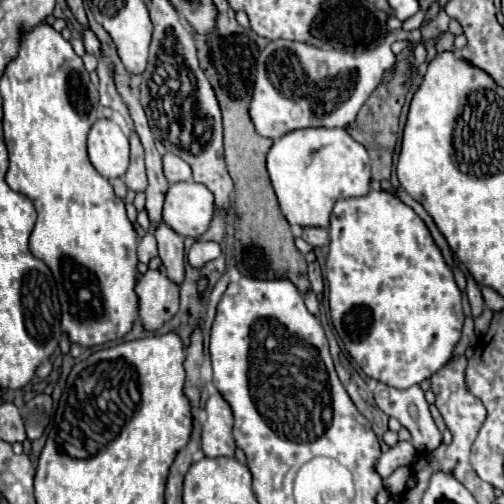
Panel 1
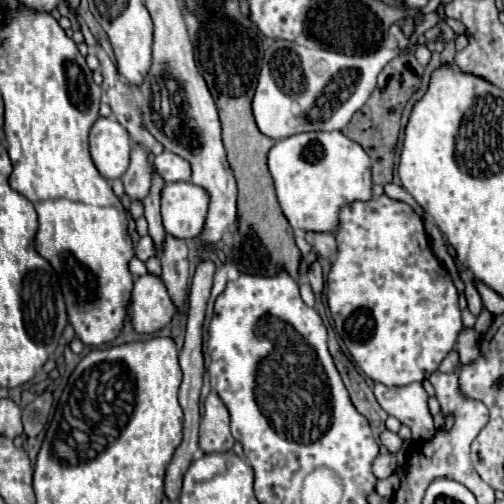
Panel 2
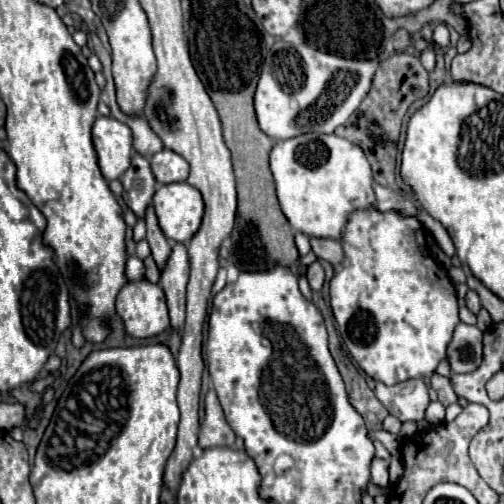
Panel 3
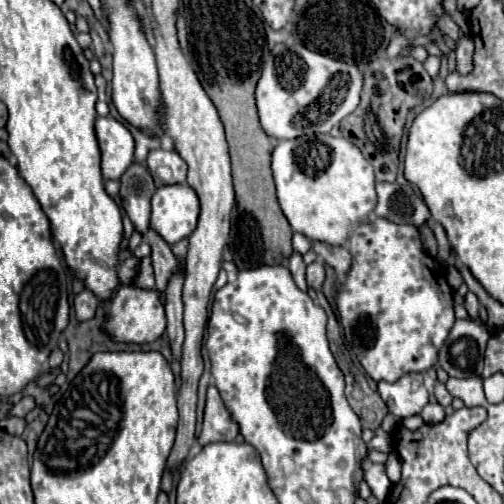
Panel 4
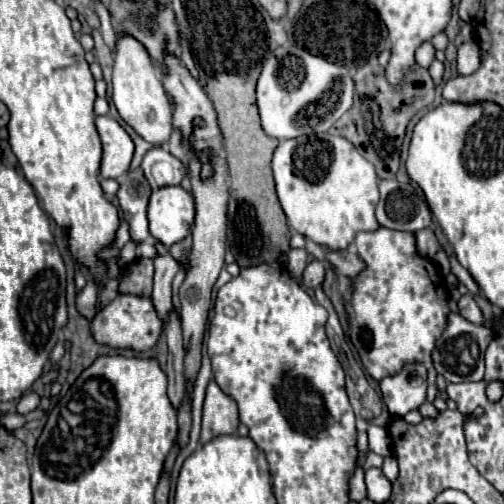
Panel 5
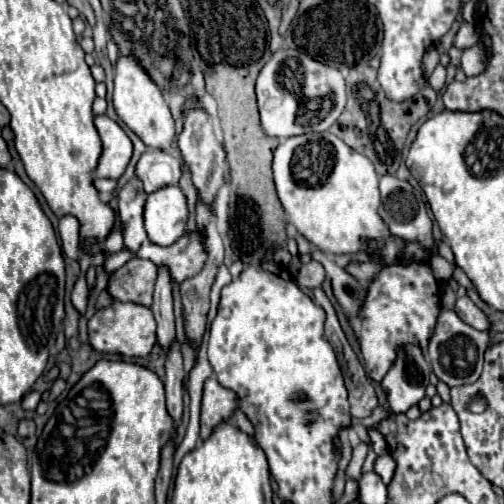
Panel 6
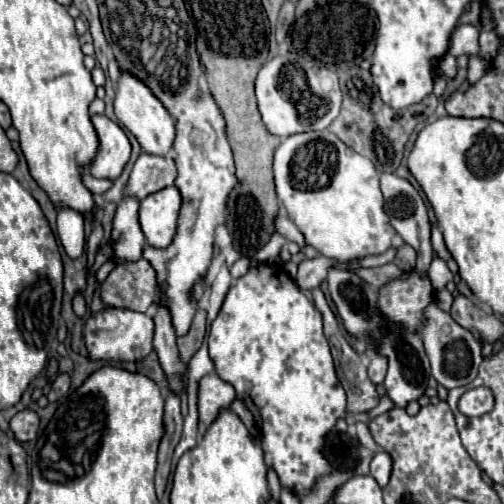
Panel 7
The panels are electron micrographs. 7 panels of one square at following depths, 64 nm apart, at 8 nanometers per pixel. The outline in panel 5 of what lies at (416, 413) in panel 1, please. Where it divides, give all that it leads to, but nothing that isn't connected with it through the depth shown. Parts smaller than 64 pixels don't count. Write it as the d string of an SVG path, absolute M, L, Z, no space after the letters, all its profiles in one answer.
M408 364L398 376L380 380L382 400L394 418L418 410L426 402L426 366Z

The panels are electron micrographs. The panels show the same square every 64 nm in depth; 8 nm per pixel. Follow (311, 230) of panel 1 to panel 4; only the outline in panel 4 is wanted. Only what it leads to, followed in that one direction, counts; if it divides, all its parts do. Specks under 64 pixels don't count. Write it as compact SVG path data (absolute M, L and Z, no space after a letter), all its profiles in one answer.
M312 242L314 252L322 256L338 274L346 274L350 268L350 252L344 246L332 246L326 242Z

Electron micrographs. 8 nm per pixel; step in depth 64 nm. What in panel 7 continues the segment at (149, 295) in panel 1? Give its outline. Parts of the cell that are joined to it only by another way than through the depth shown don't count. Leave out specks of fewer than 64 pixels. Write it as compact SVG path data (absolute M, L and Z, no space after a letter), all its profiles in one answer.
M114 308L114 314L118 318L116 328L108 330L104 326L98 326L96 316L90 316L84 326L84 340L86 348L92 360L142 360L152 352L152 338L154 338L154 322L144 312L132 312L128 308Z

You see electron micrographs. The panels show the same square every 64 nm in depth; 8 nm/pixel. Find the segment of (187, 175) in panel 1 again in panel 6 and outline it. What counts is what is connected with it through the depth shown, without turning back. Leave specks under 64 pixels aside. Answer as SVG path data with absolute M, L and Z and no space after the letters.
M150 148L142 154L136 164L136 174L144 182L144 190L150 194L164 186L178 184L180 180L180 160L164 150Z

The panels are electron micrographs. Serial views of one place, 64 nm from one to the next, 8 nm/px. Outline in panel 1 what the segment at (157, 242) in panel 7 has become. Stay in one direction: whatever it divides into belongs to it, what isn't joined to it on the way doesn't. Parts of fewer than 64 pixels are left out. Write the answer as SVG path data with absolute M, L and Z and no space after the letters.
M176 182L164 200L164 222L180 236L202 236L214 218L214 196L204 184Z

